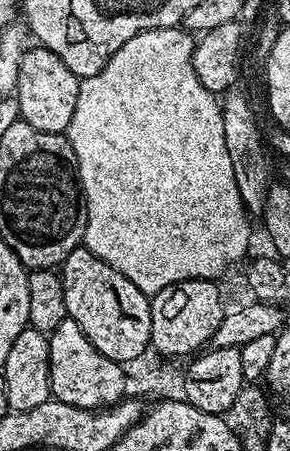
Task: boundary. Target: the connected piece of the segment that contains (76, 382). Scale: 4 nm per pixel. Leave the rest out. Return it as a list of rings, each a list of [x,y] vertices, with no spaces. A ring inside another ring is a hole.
[[[70,319],[49,335],[51,342],[51,392],[54,400],[78,409],[102,411],[124,400],[125,379],[120,362],[109,359],[85,339],[81,327]]]

